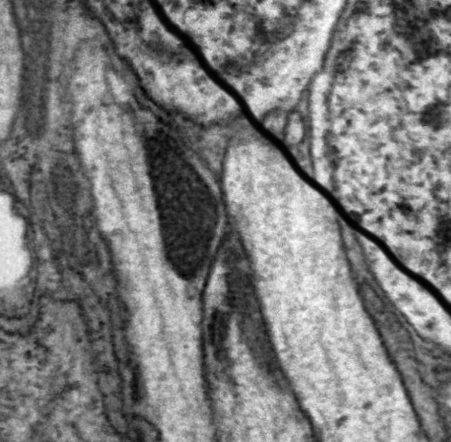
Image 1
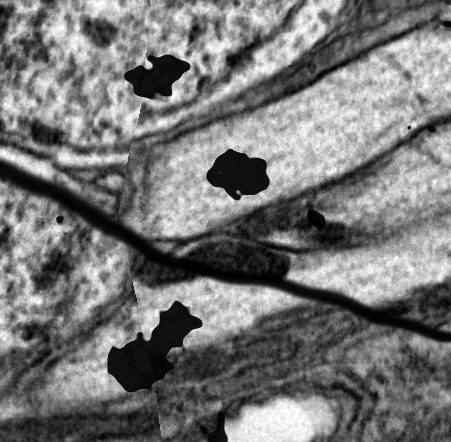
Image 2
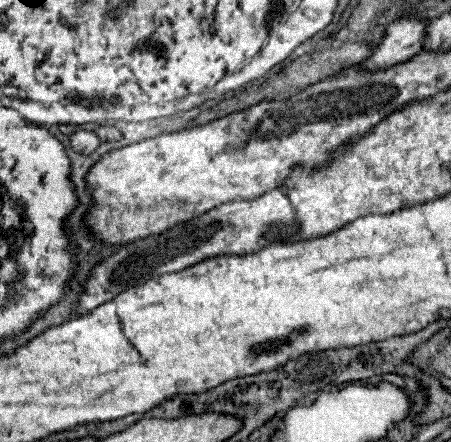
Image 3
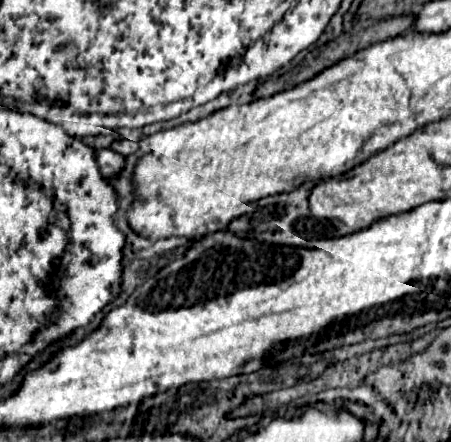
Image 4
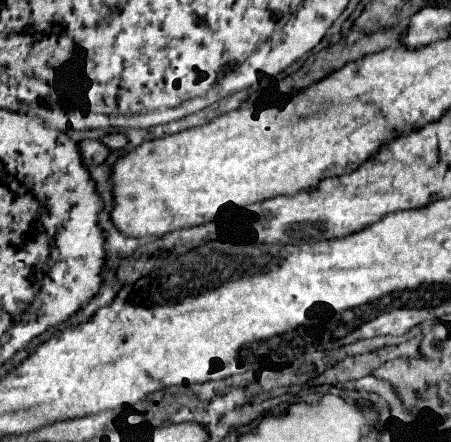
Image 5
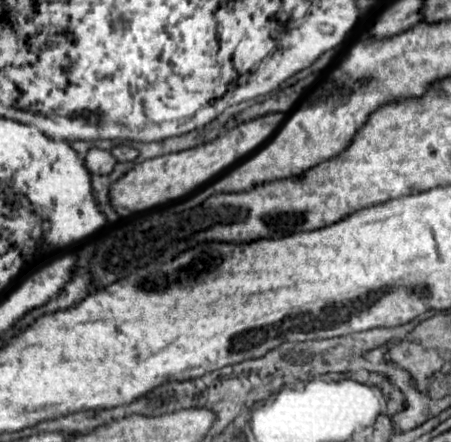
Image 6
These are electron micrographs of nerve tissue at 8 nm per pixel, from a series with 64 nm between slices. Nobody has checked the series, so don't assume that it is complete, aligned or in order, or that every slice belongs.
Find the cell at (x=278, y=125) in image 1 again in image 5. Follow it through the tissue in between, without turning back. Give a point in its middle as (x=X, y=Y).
(x=94, y=153)

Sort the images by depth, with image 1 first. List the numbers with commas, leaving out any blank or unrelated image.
1, 2, 4, 5, 6, 3

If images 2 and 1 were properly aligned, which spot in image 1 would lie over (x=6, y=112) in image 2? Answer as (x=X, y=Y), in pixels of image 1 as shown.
(x=366, y=22)

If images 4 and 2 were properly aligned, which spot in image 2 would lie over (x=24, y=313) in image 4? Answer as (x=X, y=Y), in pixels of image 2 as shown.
(x=21, y=308)

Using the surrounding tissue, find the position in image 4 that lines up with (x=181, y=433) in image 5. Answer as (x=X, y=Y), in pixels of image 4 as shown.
(x=189, y=436)

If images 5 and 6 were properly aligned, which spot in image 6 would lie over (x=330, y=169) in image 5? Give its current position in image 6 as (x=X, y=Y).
(x=321, y=158)

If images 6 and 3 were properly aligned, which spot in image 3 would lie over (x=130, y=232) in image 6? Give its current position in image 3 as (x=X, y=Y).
(x=140, y=245)

